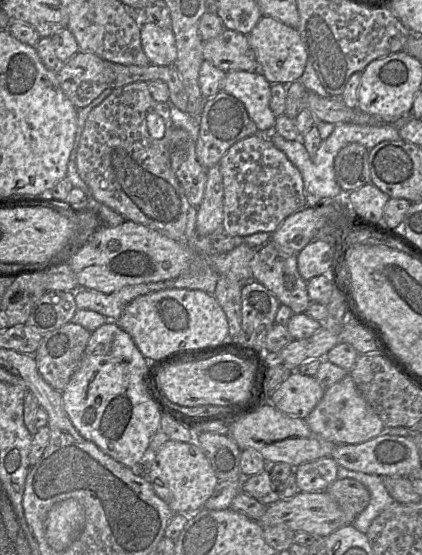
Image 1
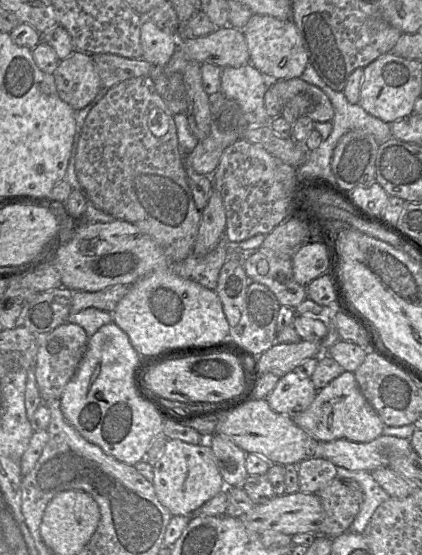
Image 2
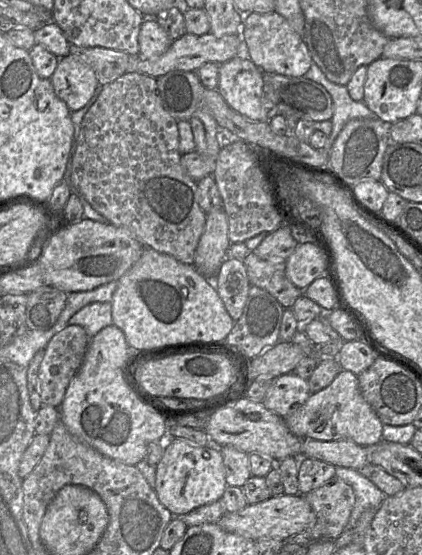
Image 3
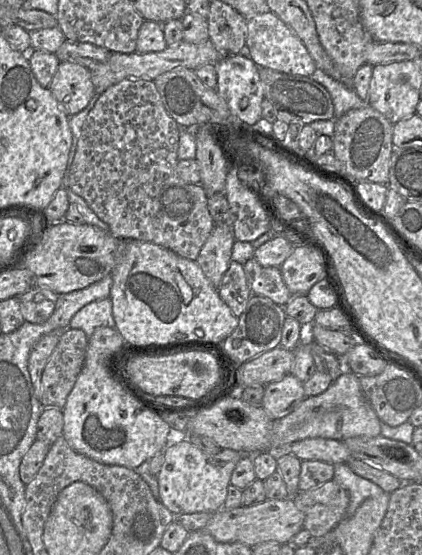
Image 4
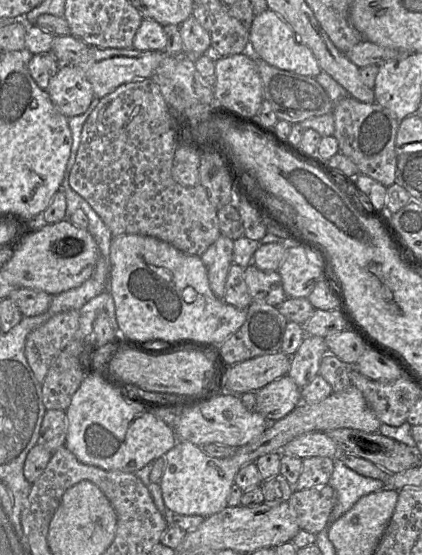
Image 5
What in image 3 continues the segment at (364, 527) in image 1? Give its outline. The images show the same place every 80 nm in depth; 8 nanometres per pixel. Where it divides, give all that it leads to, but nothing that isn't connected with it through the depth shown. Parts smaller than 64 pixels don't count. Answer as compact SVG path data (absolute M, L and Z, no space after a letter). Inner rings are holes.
M337 466L335 476L350 484L354 490L356 501L347 529L355 529L356 525L368 509L378 509L386 495L358 470Z

